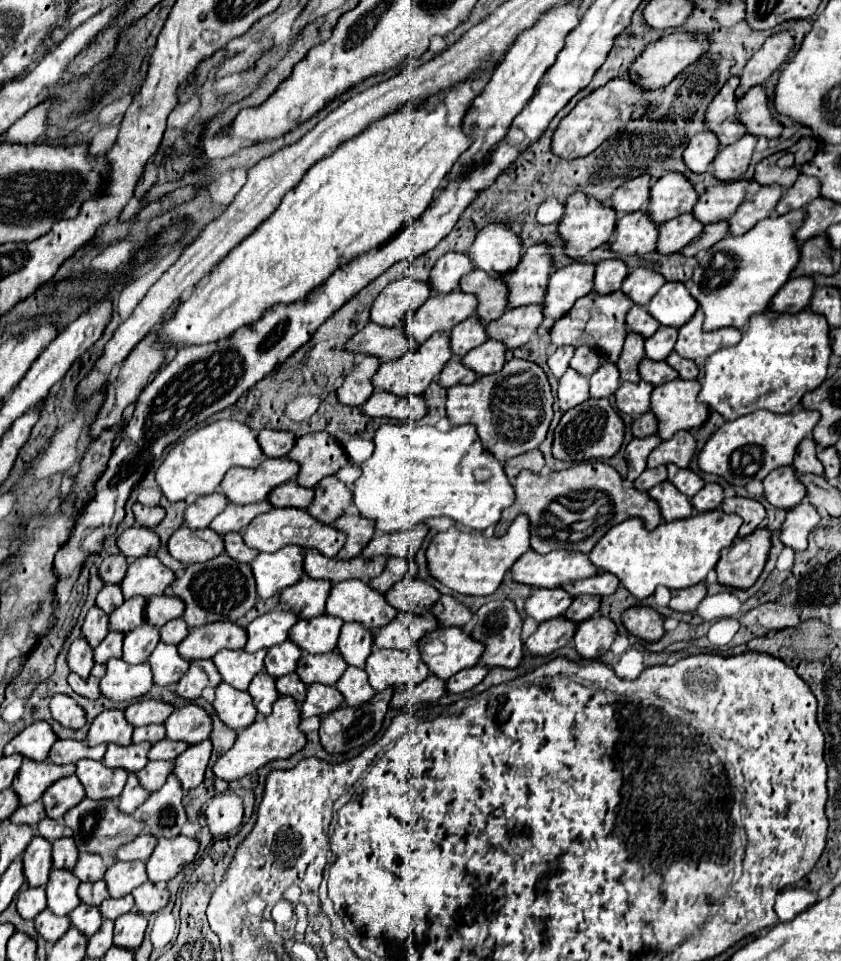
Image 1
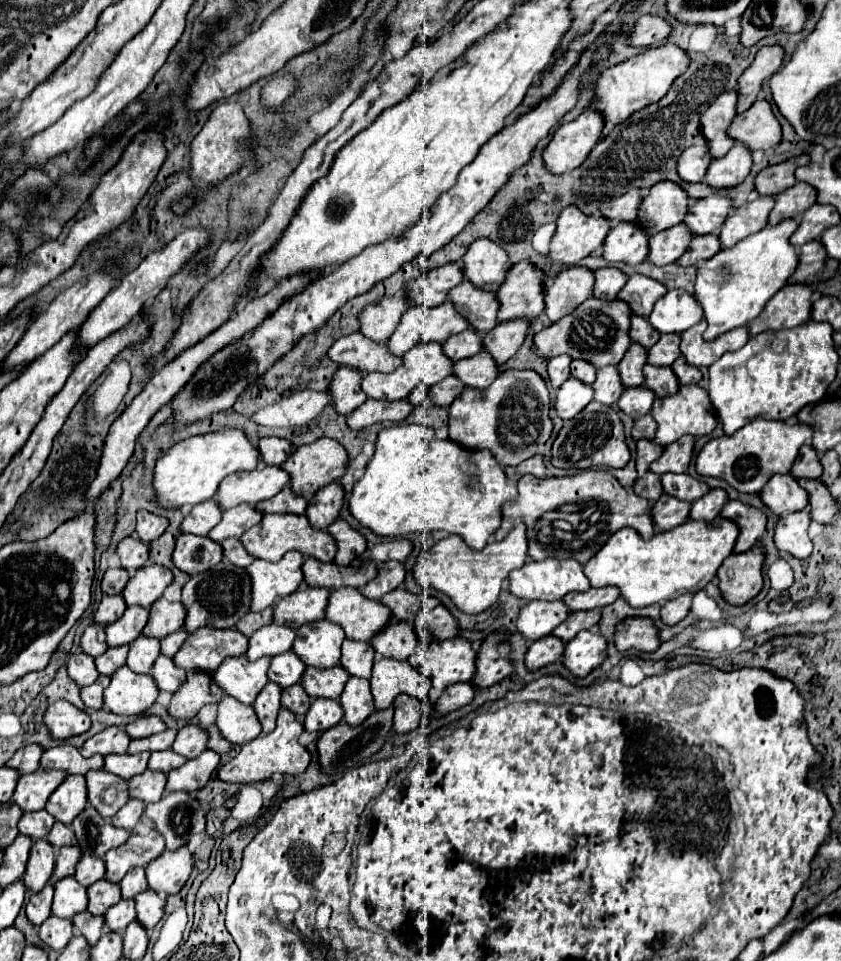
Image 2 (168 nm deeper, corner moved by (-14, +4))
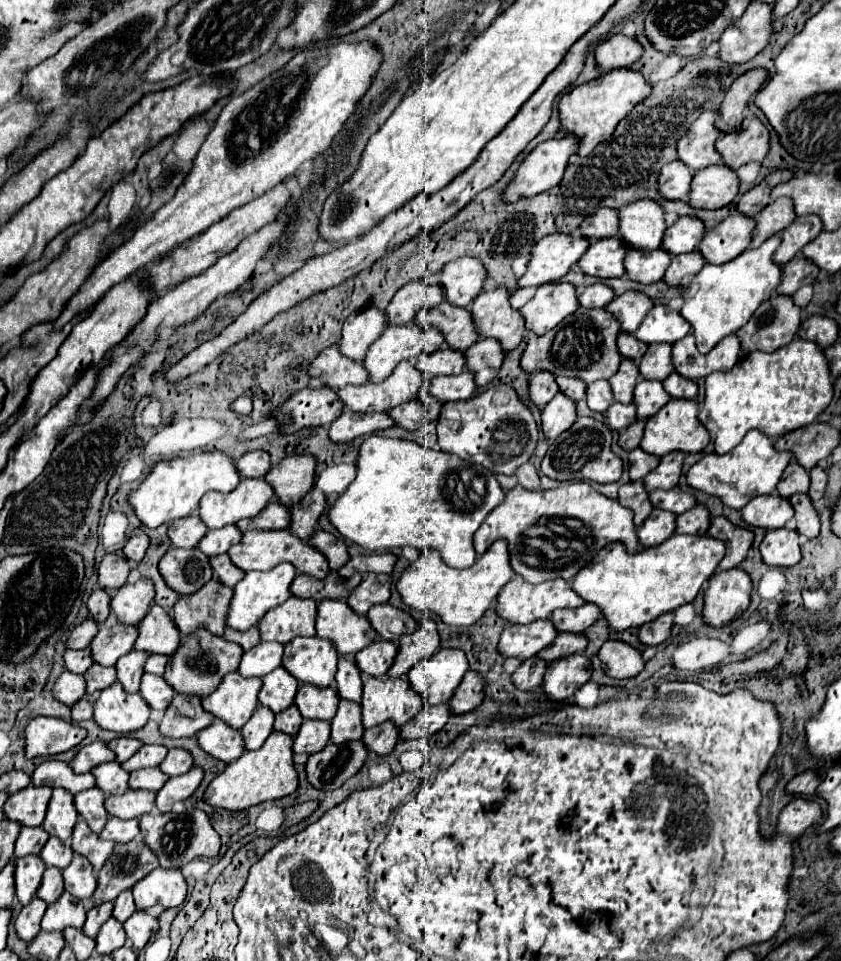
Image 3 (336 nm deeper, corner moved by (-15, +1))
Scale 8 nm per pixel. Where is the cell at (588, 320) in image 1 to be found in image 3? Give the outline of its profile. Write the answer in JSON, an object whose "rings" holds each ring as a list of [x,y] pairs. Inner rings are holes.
{"rings":[[[579,307],[575,313],[565,317],[559,323],[559,327],[547,331],[545,335],[537,337],[529,333],[527,347],[521,355],[521,369],[527,373],[551,371],[557,377],[571,375],[571,377],[583,379],[585,383],[593,383],[597,379],[613,377],[621,363],[621,357],[637,363],[645,355],[645,351],[647,351],[645,343],[637,341],[629,333],[619,333],[617,319],[607,319],[607,311]]]}

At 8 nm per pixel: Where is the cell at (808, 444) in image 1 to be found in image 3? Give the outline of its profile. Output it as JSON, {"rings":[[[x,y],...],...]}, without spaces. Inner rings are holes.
{"rings":[[[791,461],[781,475],[781,481],[777,483],[777,493],[789,499],[795,493],[807,493],[807,489],[809,489],[809,473],[795,461]]]}

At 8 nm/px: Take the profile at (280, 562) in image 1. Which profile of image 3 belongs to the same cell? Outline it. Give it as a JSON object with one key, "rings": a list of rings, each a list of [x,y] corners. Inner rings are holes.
{"rings":[[[281,563],[271,571],[249,571],[245,577],[233,587],[233,599],[227,613],[227,627],[235,631],[247,631],[249,627],[257,625],[259,619],[273,607],[285,603],[291,597],[289,585],[295,579],[295,567],[291,563]]]}

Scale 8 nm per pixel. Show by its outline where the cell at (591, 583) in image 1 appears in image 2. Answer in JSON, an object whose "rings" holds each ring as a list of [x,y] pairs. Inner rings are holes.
{"rings":[[[590,588],[586,592],[570,592],[564,596],[564,602],[568,604],[570,612],[576,610],[592,610],[598,606],[608,606],[612,604],[620,592],[616,588]]]}

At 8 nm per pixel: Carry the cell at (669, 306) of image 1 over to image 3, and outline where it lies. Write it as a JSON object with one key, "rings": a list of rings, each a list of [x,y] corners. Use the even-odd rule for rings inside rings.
{"rings":[[[665,305],[653,307],[639,329],[633,333],[635,339],[651,345],[651,343],[677,343],[689,333],[689,323]]]}

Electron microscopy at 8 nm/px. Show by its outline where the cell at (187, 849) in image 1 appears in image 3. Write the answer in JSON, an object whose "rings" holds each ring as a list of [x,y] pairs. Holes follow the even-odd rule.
{"rings":[[[157,867],[145,879],[141,879],[131,893],[137,909],[147,911],[153,905],[161,905],[163,909],[169,909],[183,903],[187,895],[187,885],[179,869]]]}

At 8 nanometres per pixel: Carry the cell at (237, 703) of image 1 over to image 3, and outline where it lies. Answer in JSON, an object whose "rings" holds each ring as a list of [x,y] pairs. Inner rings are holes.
{"rings":[[[215,721],[207,729],[199,731],[197,745],[207,755],[211,755],[211,757],[215,757],[215,759],[219,759],[223,763],[231,763],[231,761],[239,759],[243,755],[243,751],[245,751],[241,733],[227,727],[221,721]]]}

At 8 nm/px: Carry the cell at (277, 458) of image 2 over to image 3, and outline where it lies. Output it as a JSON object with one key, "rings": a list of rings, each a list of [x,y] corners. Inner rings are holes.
{"rings":[[[251,451],[237,461],[237,471],[241,479],[261,479],[271,469],[271,459],[265,451]]]}

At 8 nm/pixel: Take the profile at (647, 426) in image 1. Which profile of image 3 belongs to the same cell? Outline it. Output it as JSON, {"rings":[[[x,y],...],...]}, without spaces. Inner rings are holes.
{"rings":[[[635,421],[635,423],[631,423],[627,429],[623,429],[621,433],[619,433],[619,447],[621,449],[625,449],[625,451],[631,451],[631,449],[635,449],[639,443],[641,443],[641,437],[643,437],[643,427],[645,427],[645,423],[643,421]]]}

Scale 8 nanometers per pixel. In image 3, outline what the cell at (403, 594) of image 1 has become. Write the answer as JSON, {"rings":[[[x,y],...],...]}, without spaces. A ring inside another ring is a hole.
{"rings":[[[387,603],[371,607],[371,611],[367,613],[367,619],[369,619],[371,627],[379,633],[379,637],[385,639],[385,641],[395,641],[395,643],[399,641],[399,637],[391,635],[389,629],[387,629],[393,619],[403,619],[403,621],[405,621],[405,633],[411,633],[411,631],[413,631],[413,621],[411,621],[411,617],[407,617],[407,613],[395,609],[395,607],[387,605]]]}

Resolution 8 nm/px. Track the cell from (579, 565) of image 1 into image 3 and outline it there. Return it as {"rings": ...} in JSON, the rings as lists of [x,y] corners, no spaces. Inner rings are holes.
{"rings":[[[515,577],[513,581],[509,581],[497,595],[497,605],[495,605],[495,613],[509,621],[509,623],[519,623],[519,625],[527,625],[533,623],[537,619],[549,619],[551,613],[555,609],[575,609],[581,607],[583,599],[579,599],[579,595],[575,595],[569,587],[567,581],[563,579],[555,579],[555,581],[545,581],[539,585],[531,585],[525,583],[521,577]]]}

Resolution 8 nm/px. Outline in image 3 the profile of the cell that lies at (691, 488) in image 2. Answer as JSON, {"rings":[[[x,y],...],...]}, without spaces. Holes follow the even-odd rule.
{"rings":[[[677,487],[675,489],[669,489],[669,491],[663,491],[663,489],[651,491],[649,493],[649,499],[651,499],[651,505],[653,507],[671,511],[675,515],[681,515],[681,513],[689,511],[691,507],[695,507],[695,497],[691,493],[679,491]]]}

